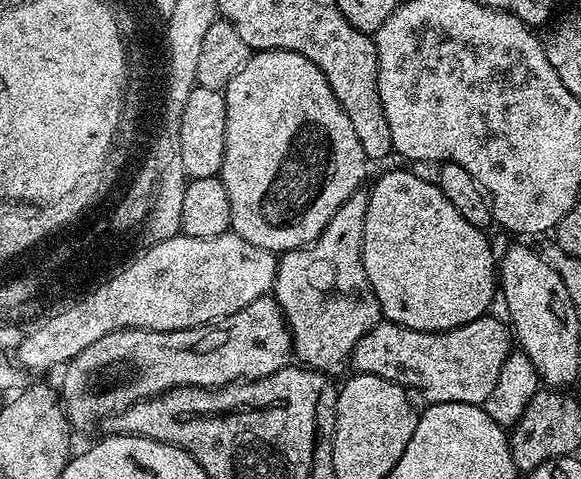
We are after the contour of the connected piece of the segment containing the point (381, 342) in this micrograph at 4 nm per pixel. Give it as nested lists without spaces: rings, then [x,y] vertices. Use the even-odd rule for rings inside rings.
[[[493,317],[477,318],[471,324],[463,324],[454,330],[442,330],[439,334],[412,330],[382,320],[375,328],[371,328],[371,332],[363,336],[363,340],[359,340],[359,344],[355,344],[351,355],[352,369],[358,374],[383,376],[383,380],[391,380],[404,386],[406,391],[414,395],[422,394],[426,398],[424,401],[429,404],[458,402],[480,406],[487,400],[487,396],[491,396],[491,388],[495,388],[495,380],[499,380],[499,372],[511,353],[510,327],[504,321],[501,323],[499,319]]]

